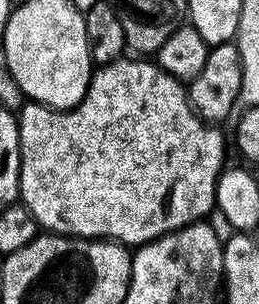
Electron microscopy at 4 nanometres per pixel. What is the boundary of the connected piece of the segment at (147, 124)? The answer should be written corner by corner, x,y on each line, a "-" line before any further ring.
121,56
104,65
97,65
92,71
86,96
79,106
70,110
53,110
50,106
31,100
25,101
18,111
20,128
20,192
19,201
27,206
45,231
73,238
95,238
119,242
129,248
139,248
145,242
153,242
164,234
172,234
192,222
207,219
208,213
216,210
216,182
219,180
224,163
224,134
215,125
200,117
188,101
185,87
176,78
171,78
152,60
141,60
136,56

